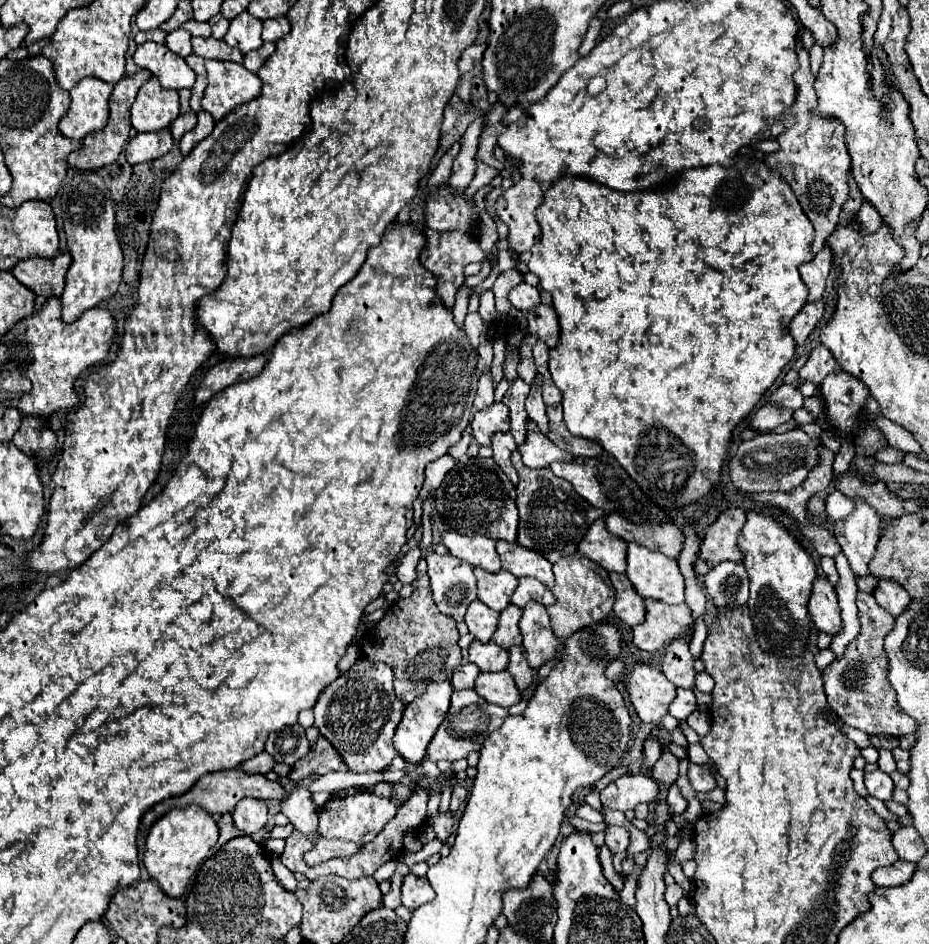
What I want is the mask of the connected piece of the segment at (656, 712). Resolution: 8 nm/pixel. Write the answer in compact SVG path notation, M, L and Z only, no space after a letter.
M635 665L627 671L623 683L629 689L629 699L641 721L659 725L659 721L669 713L677 687L661 671L649 665Z

